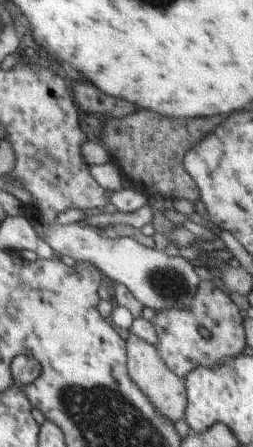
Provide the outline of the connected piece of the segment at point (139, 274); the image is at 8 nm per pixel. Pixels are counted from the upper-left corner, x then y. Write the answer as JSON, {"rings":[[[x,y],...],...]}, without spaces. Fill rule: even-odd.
{"rings":[[[29,220],[29,224],[58,258],[68,262],[93,264],[105,274],[107,282],[123,284],[135,300],[155,312],[163,312],[169,308],[187,308],[197,294],[197,286],[201,284],[199,276],[194,272],[194,262],[185,260],[179,254],[168,256],[163,250],[147,247],[132,237],[112,236],[107,230],[85,225],[82,221],[41,224],[39,220]]]}

